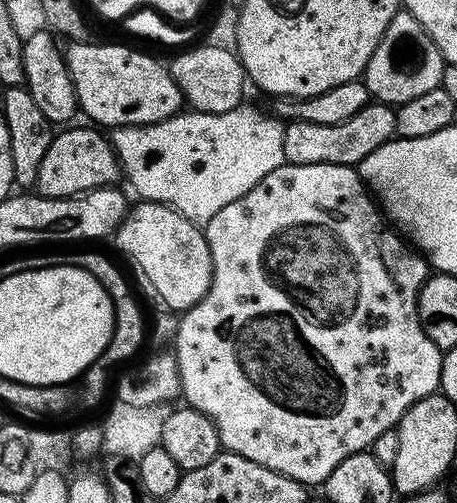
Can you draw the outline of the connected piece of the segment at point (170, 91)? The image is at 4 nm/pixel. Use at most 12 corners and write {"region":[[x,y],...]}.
{"region":[[72,42],[64,63],[97,127],[181,113],[171,69],[128,46]]}

